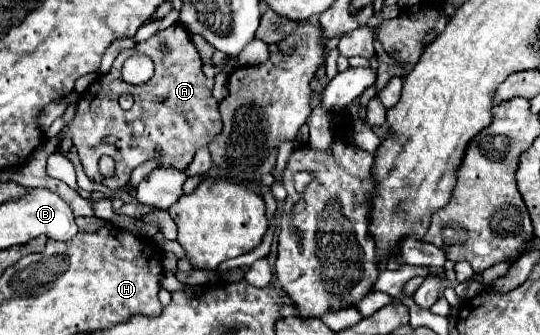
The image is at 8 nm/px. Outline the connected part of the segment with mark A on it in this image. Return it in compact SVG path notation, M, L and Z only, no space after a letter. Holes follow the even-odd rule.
M175 23L151 39L137 43L133 49L119 53L115 63L125 63L133 53L145 53L155 63L155 75L145 85L125 85L121 81L121 69L113 67L107 75L101 75L97 81L89 85L89 89L81 95L77 103L77 113L73 123L61 137L73 137L73 145L77 147L81 165L89 179L95 183L103 183L111 191L119 191L131 177L131 171L155 157L155 147L161 147L161 165L185 169L195 151L207 147L213 137L221 131L221 115L219 103L213 99L213 79L205 77L201 71L201 57L193 47L189 33L183 25ZM161 43L167 43L169 51L161 51ZM131 93L135 103L129 111L119 107L119 95ZM107 137L115 137L115 143L105 141ZM109 155L115 161L115 175L101 177L99 173L99 157Z

